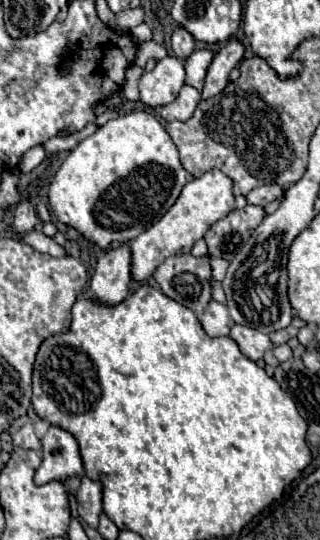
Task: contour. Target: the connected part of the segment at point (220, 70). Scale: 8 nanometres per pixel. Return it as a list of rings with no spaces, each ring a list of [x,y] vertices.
[[[229,40],[227,44],[221,44],[221,48],[215,52],[209,70],[207,70],[207,78],[205,78],[205,86],[203,86],[203,98],[215,96],[219,94],[227,82],[229,82],[229,72],[239,66],[239,62],[245,56],[245,46],[239,40]]]

